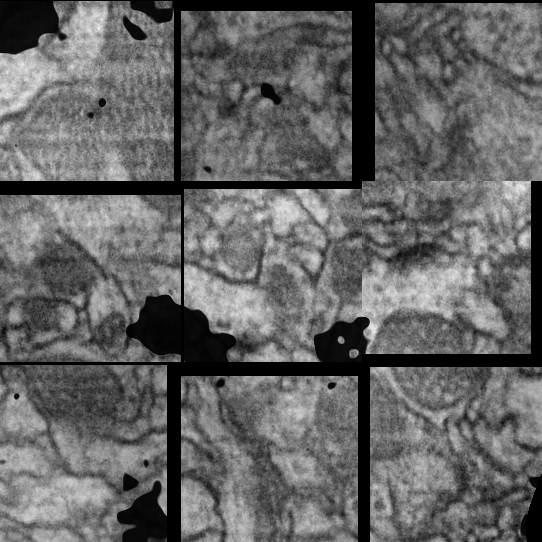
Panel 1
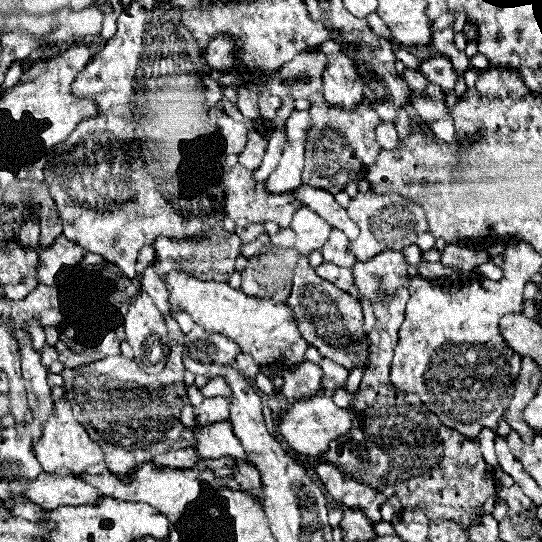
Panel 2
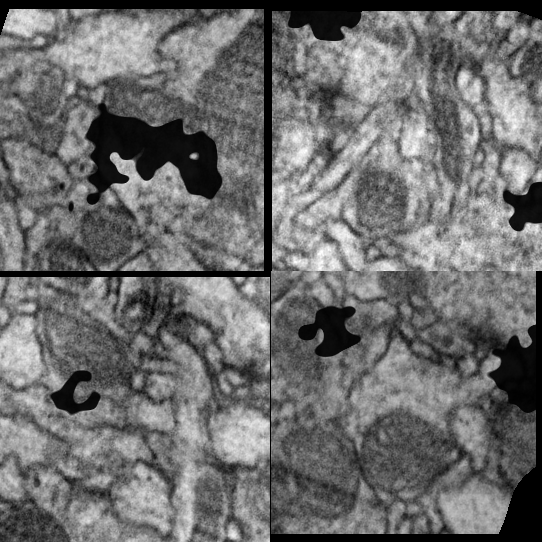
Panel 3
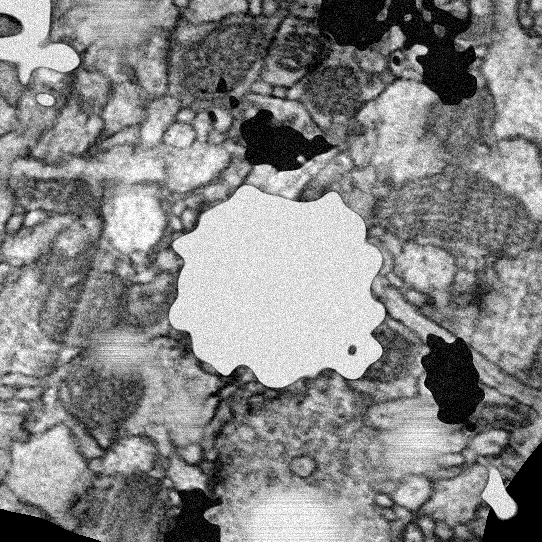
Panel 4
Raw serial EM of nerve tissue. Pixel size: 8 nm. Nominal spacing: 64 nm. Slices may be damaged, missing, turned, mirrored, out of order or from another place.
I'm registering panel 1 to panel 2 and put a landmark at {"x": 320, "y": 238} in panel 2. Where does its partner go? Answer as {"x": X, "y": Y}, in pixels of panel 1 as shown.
{"x": 290, "y": 221}

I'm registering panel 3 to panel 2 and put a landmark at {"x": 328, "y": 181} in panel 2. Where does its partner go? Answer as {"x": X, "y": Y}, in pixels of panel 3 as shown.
{"x": 367, "y": 229}

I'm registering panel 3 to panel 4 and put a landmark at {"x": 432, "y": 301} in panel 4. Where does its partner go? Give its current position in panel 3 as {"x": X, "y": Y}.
{"x": 327, "y": 142}

